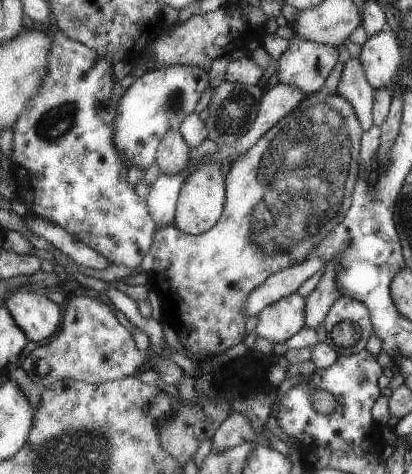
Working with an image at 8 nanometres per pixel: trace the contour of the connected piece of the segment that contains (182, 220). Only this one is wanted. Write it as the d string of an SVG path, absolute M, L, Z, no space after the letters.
M206 163L196 169L186 183L177 205L174 225L184 233L201 235L212 230L222 218L227 203L227 175L222 173L220 163Z

